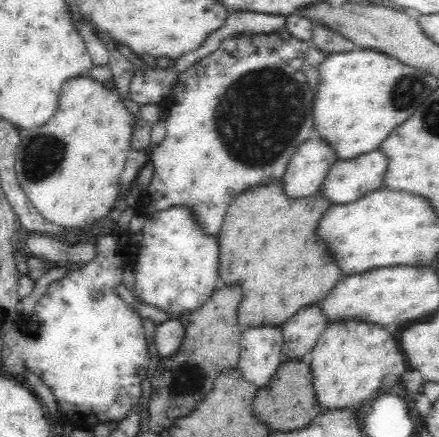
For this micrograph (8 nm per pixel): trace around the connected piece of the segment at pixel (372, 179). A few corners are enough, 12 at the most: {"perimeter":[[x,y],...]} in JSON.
{"perimeter":[[374,150],[335,161],[320,189],[346,205],[382,187],[385,157]]}

